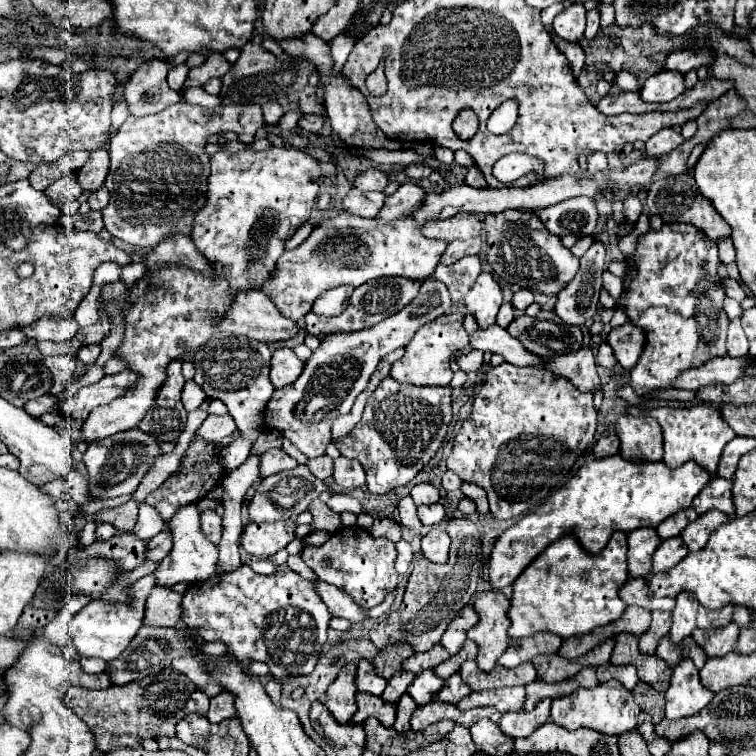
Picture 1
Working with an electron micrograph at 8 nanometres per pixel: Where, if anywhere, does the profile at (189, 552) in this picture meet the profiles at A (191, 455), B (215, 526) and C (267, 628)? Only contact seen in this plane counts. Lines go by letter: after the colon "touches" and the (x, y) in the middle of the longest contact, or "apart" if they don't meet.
A: touches (179, 508)
B: touches (204, 534)
C: touches (203, 580)

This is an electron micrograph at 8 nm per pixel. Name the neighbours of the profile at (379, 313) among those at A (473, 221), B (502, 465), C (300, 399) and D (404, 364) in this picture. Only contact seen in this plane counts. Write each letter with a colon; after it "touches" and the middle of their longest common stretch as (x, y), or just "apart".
A: apart
B: apart
C: touches (390, 315)
D: apart

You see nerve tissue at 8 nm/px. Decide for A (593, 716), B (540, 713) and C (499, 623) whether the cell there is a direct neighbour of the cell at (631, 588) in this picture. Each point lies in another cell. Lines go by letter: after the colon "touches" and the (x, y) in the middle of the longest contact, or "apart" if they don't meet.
A: apart
B: apart
C: apart

